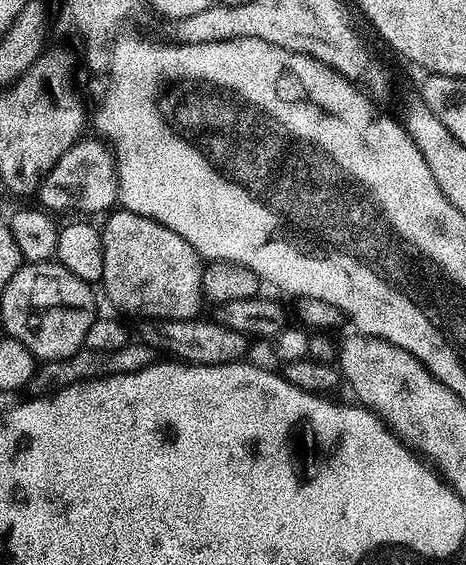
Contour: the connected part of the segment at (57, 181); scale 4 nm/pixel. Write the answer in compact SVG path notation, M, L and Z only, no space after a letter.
M79 138L60 158L60 162L52 166L52 170L39 184L36 199L45 209L56 214L59 214L58 212L106 214L119 203L118 164L114 160L114 153L109 143L101 138L86 139Z

